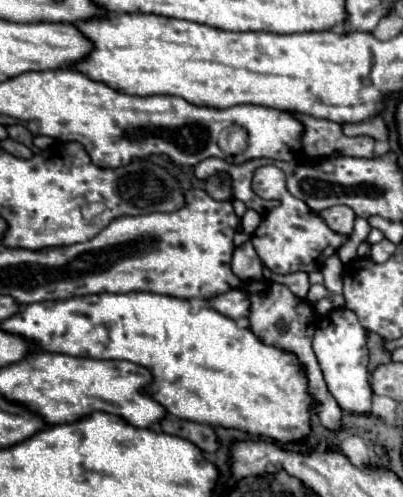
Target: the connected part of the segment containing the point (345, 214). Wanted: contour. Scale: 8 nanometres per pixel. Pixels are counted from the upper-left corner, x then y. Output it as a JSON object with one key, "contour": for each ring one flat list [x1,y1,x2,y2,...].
{"contour":[[347,206,327,208,327,210,321,212,321,216,325,218,325,222,329,224,331,230,341,232,341,234,353,232,353,220,355,220,355,214,351,212,351,208,347,208]]}

